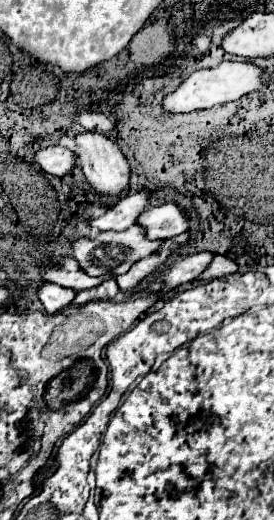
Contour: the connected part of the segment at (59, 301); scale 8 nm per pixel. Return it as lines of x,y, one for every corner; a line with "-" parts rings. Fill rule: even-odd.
40,281
40,287
38,287
38,299
42,301
42,305
48,313
56,313
56,311
68,307
72,303
74,295
76,293
72,289
64,289
64,287
48,283
48,281

